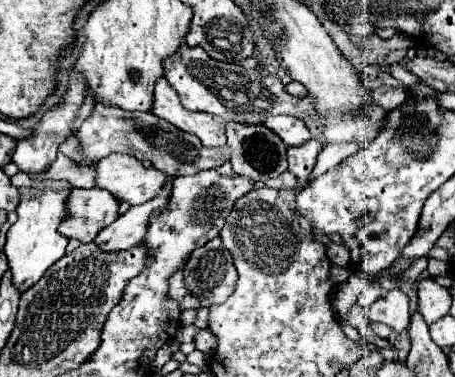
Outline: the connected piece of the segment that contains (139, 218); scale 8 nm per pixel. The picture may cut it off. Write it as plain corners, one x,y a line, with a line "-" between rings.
168,176
168,182
166,182
164,190
160,192
160,196
152,198
146,204
130,206
130,210
124,216
116,218
110,226
106,226
94,238
94,244
100,248
100,252
120,252
120,250
126,250
126,248
132,248
132,246
140,244
144,234
146,234
150,214
154,210
160,210
160,208
164,208
168,204
172,180
174,178

